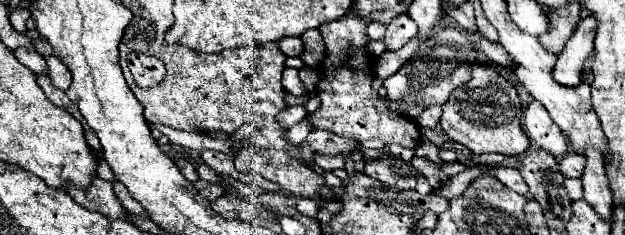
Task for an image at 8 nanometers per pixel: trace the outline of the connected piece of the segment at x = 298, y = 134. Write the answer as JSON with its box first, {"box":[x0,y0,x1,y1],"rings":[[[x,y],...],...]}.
{"box":[286,119,310,145],"rings":[[[304,119],[302,123],[286,129],[286,141],[292,141],[294,145],[300,145],[300,141],[304,141],[308,133],[310,133],[310,125],[308,125],[308,121]]]}

